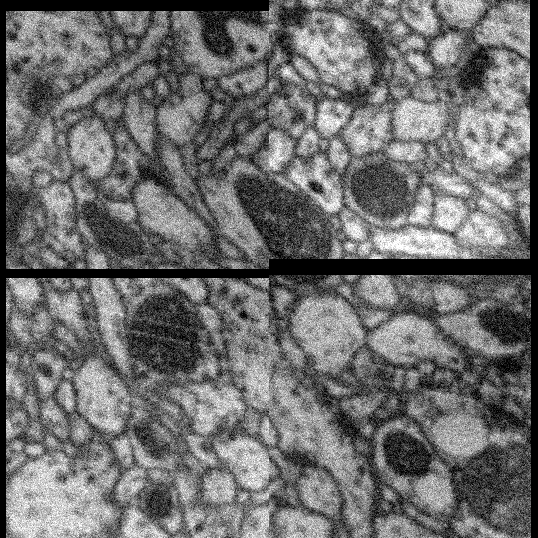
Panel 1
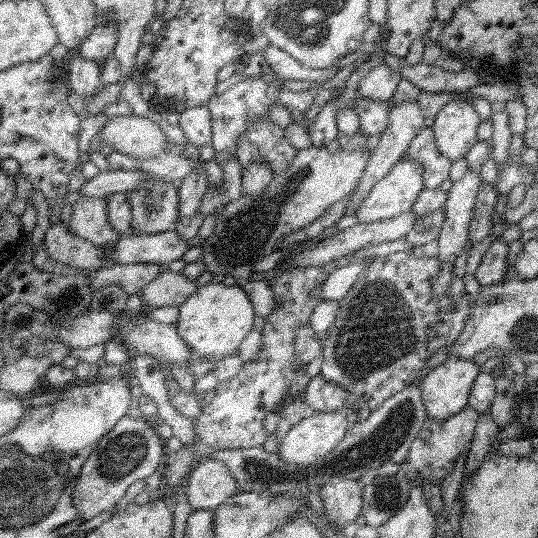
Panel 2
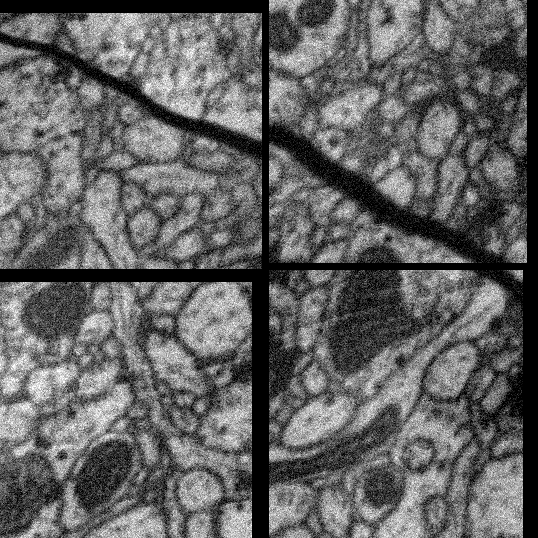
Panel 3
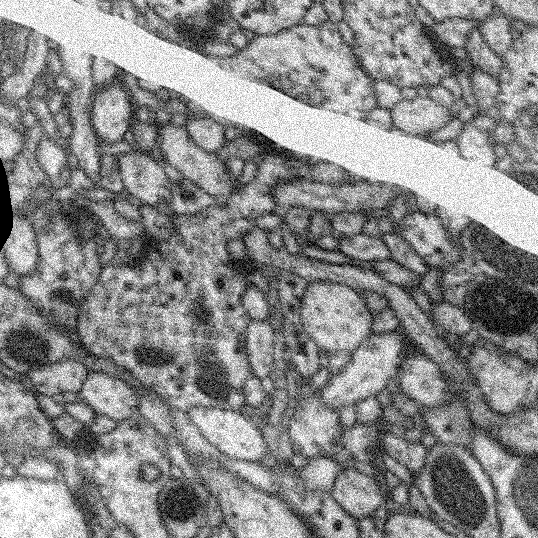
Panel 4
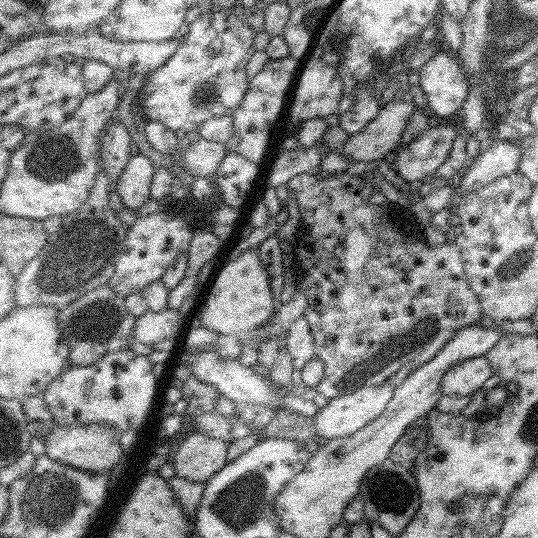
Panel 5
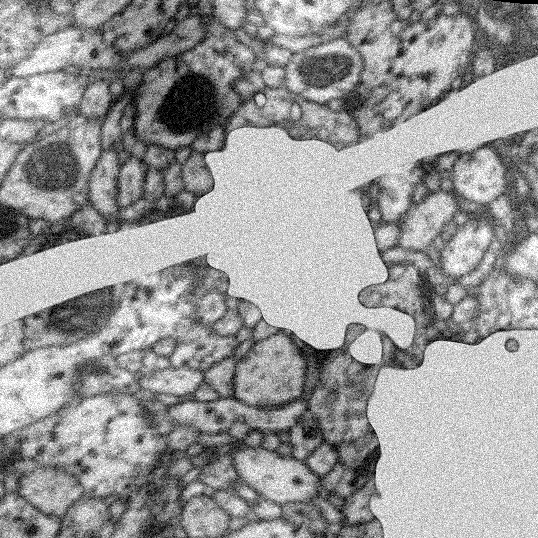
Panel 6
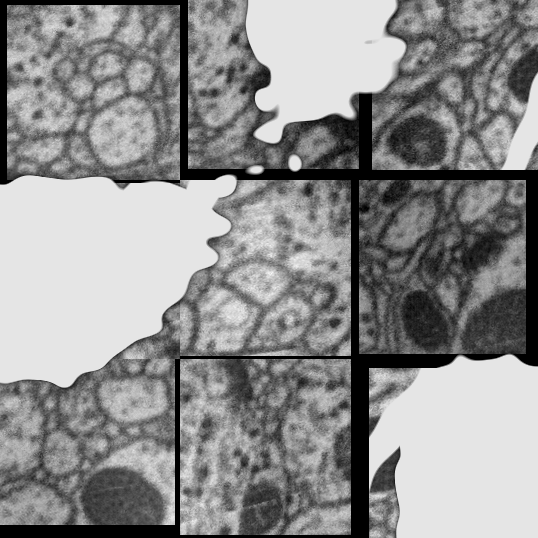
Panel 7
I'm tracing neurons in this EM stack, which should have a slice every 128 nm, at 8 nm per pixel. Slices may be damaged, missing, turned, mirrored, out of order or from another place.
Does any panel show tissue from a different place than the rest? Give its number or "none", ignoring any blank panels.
none

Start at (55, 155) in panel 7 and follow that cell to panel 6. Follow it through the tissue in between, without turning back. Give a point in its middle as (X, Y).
(180, 381)

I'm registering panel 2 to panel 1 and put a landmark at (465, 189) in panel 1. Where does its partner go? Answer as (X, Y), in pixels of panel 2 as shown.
(63, 200)

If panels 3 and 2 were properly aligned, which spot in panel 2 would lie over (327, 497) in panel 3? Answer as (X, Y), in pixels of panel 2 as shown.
(339, 503)

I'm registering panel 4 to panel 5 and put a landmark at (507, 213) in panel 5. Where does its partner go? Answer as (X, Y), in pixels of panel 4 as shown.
(56, 231)

